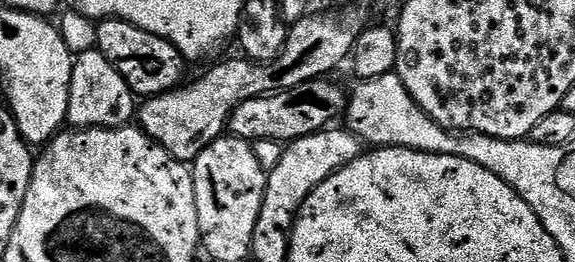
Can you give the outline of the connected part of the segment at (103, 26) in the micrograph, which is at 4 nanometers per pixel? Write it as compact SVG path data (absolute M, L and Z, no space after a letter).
M117 17L103 18L96 26L97 41L95 49L126 79L133 94L137 98L147 99L157 97L159 93L168 93L172 89L181 88L184 77L184 65L186 59L169 41L158 36L155 31L134 27L129 21L123 21Z

